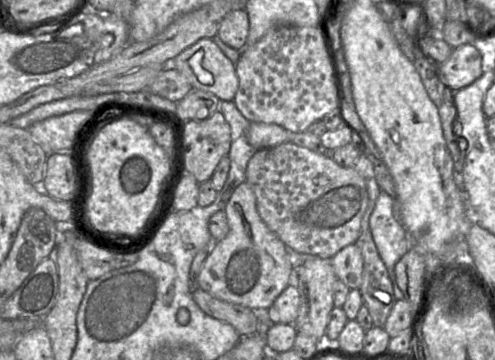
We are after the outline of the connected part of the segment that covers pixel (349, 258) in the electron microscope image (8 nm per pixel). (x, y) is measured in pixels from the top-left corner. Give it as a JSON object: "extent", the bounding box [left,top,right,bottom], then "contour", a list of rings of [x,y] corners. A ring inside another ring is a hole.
{"extent":[331,244,363,289],"contour":[[[355,244],[339,250],[331,259],[337,279],[349,289],[359,289],[362,284],[363,257],[360,248]]]}

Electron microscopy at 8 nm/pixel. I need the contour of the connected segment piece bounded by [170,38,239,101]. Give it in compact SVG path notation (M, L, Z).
M201 38L183 50L170 66L185 75L194 90L213 93L220 100L232 101L238 90L235 64L211 38Z

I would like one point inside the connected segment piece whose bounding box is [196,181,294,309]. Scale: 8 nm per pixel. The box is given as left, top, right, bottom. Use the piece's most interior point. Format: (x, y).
(251, 267)

